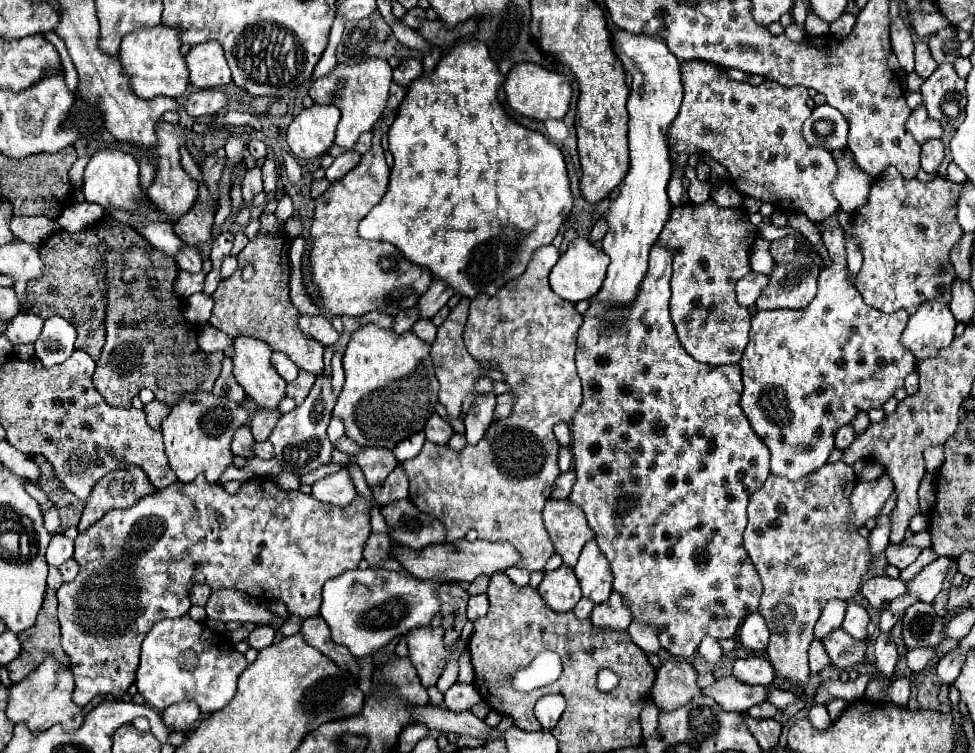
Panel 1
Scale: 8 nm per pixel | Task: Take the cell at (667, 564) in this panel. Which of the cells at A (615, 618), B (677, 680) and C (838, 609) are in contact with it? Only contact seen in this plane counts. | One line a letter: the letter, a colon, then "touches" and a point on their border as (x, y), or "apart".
A: touches (624, 602)
B: touches (682, 658)
C: apart

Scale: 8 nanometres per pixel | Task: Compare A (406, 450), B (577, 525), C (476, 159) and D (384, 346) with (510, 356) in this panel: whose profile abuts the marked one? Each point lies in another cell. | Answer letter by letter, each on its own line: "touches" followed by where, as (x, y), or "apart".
A: touches (416, 455)
B: touches (545, 526)
C: touches (509, 280)
D: touches (434, 374)

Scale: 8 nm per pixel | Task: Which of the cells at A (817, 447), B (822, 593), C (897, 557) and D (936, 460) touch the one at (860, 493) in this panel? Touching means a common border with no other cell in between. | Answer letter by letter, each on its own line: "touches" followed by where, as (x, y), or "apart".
A: apart
B: touches (851, 506)
C: apart
D: apart

